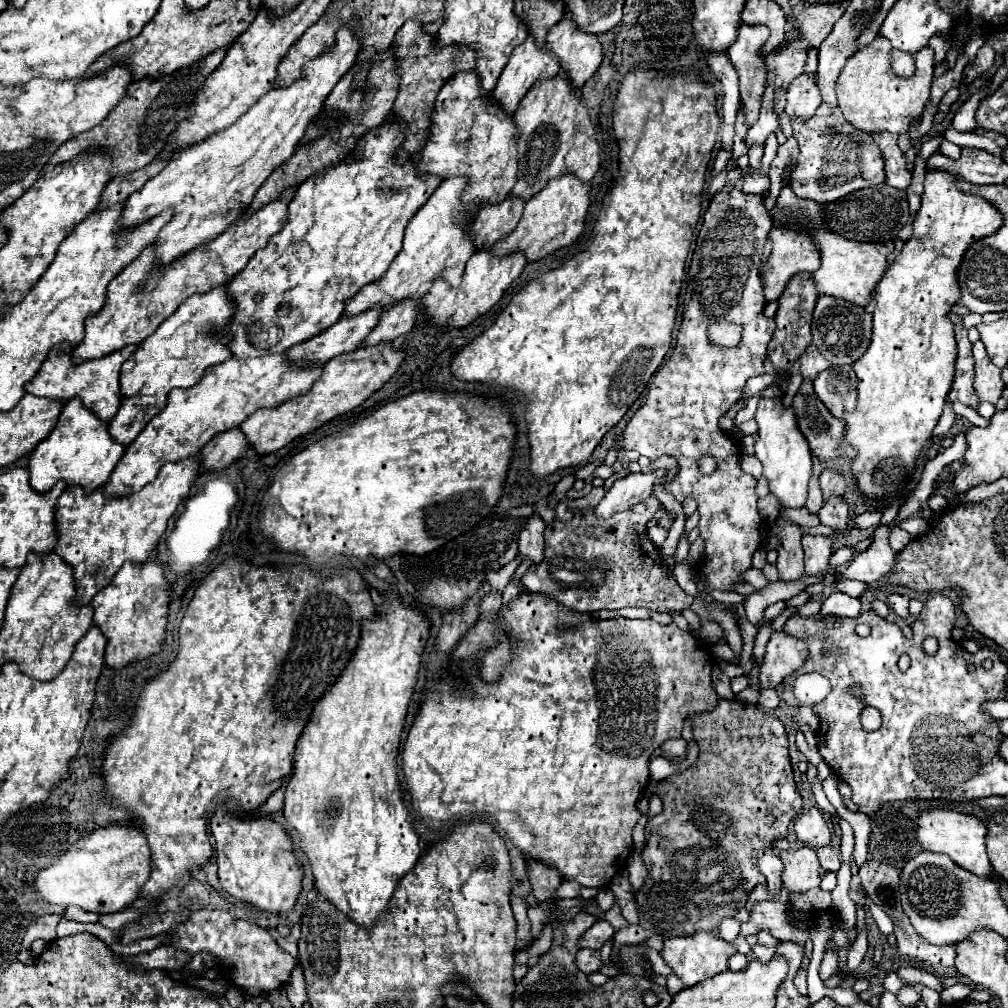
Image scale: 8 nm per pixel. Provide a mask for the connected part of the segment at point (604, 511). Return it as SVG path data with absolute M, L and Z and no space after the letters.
M666 471L654 473L630 473L624 479L618 479L612 489L604 495L604 499L594 507L598 519L608 519L614 513L626 511L636 503L642 503L652 495L652 485L658 477L666 475Z

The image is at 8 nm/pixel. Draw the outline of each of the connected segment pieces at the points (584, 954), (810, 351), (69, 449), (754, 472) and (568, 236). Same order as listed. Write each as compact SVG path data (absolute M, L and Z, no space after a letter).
M580 949L580 951L578 951L578 955L576 955L576 965L580 967L580 971L584 971L586 975L590 975L590 973L600 971L600 967L602 967L604 963L602 963L600 951Z
M810 345L810 347L802 353L802 357L800 357L798 361L800 361L800 373L802 373L802 379L804 379L804 381L814 381L820 371L832 367L832 365L828 363L828 359L824 359L824 357L820 355L820 351L816 351L814 345Z
M74 397L64 403L54 431L34 449L28 465L30 485L42 493L50 491L56 485L56 481L64 479L68 485L82 485L84 491L90 493L108 481L124 451L126 447L122 443L112 441L108 423L94 415L90 409L86 409L78 397Z
M744 455L744 457L740 459L740 467L742 467L746 473L750 473L752 477L756 477L756 479L760 479L760 475L762 475L762 463L760 463L754 455Z
M572 173L550 179L550 183L526 203L518 227L512 233L508 233L504 239L494 243L492 249L496 251L496 255L508 251L524 251L528 261L542 259L548 253L554 253L556 249L576 241L576 237L584 229L588 207L590 207L590 183L576 179Z

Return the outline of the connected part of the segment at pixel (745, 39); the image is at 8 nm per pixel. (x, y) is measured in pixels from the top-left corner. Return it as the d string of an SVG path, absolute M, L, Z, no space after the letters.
M740 25L738 39L728 47L728 57L740 77L740 99L742 111L746 115L746 127L752 127L758 119L758 109L762 101L762 93L766 89L766 71L764 57L758 55L764 39L768 39L770 31L762 25Z

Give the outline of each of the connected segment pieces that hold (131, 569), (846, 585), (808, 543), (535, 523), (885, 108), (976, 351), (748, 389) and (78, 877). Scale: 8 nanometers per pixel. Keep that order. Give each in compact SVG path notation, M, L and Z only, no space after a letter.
M150 555L144 563L126 561L112 583L92 597L94 623L108 637L106 665L120 669L136 659L146 659L160 651L168 621L168 579L162 561Z
M846 579L846 581L838 583L838 589L844 591L844 593L848 593L848 595L852 595L852 597L858 597L858 595L866 589L866 585L860 583L860 581L850 581L850 579Z
M804 535L802 549L804 549L806 575L812 575L812 577L822 575L832 555L832 539L822 535Z
M532 515L528 523L524 525L520 539L518 539L518 555L524 561L530 561L530 565L542 563L544 559L544 521L538 515Z
M878 35L872 43L860 47L848 59L844 65L838 81L836 81L836 95L838 95L838 107L844 113L844 117L862 131L868 133L906 133L908 123L912 119L918 119L924 111L924 103L930 97L930 83L934 79L934 51L929 46L923 47L914 53L916 71L910 79L900 79L892 73L888 51L890 51L888 39Z
M982 341L974 343L972 355L974 355L974 363L976 363L976 369L974 369L976 371L976 379L974 379L976 395L980 397L980 401L996 403L1004 389L1004 381L1000 379L1000 369L990 361Z
M767 373L750 378L744 387L743 407L747 404L747 401L752 396L754 396L756 393L762 391L763 389L771 385L773 381L774 381L774 375Z
M110 825L92 831L90 835L78 839L58 863L52 863L36 873L34 889L50 905L70 907L76 905L92 913L116 913L126 909L136 897L140 885L150 875L150 849L132 825Z

